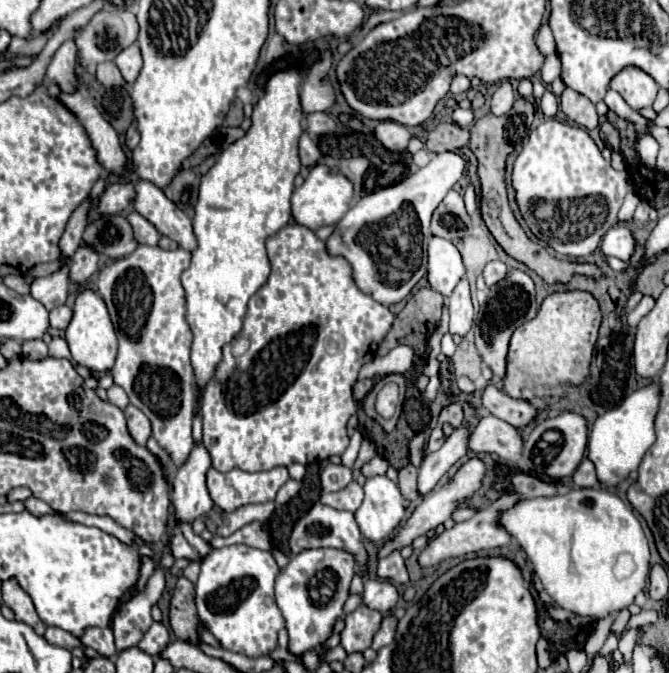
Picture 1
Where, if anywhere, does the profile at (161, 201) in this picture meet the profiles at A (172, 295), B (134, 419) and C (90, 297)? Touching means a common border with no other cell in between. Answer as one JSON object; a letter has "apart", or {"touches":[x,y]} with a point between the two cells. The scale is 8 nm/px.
{"A":{"touches":[184,249]},"B":"apart","C":"apart"}

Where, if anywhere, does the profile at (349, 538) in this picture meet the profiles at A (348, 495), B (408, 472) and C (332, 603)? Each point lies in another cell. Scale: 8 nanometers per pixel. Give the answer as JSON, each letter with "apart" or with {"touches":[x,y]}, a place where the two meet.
{"A":{"touches":[335,507]},"B":"apart","C":{"touches":[329,547]}}

